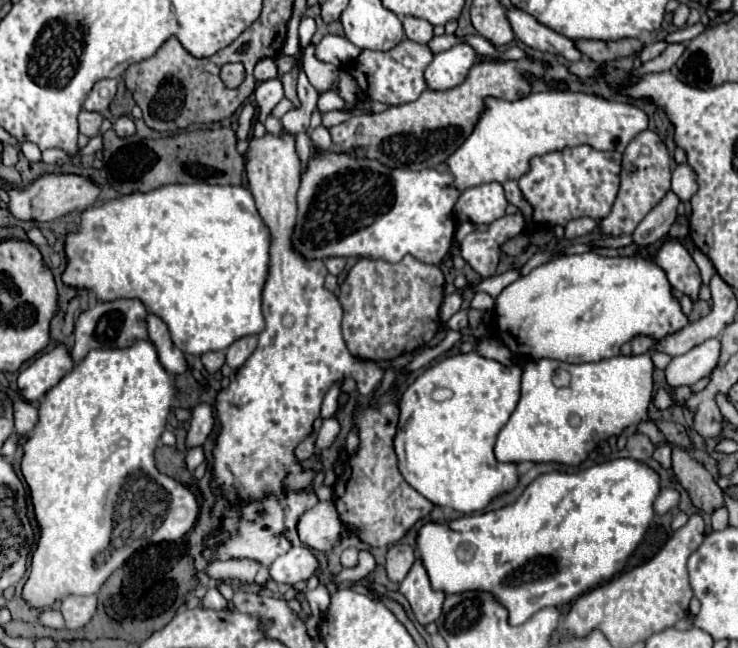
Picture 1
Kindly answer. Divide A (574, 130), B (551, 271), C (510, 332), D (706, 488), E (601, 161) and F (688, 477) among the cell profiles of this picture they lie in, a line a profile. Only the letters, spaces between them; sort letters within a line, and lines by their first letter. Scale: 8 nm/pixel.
A
B C
D F
E

